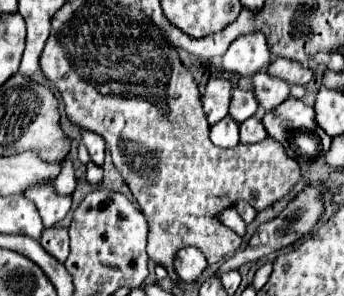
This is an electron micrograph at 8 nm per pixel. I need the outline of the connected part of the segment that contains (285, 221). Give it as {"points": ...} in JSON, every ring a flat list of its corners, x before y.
{"points":[[312,185,312,187,304,189,294,201,288,203,288,207,276,219,264,223,264,227,260,227,260,231,254,233,254,237,250,239,250,245,244,251,236,251,234,257,230,257,228,261,224,261,224,265,220,267,220,271,216,275,222,275,228,269,238,269,240,265,244,265,248,261,258,261,260,257,266,257,266,255,276,253,276,251,282,251,282,249,294,245,302,235,306,235,308,231,312,231,312,227,318,223,318,217,324,211,320,193,322,193,322,185]]}

